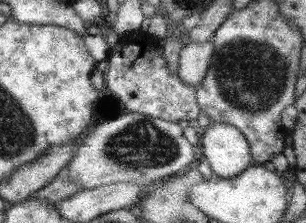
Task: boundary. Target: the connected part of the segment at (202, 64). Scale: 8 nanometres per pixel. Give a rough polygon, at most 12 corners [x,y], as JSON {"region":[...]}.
{"region":[[211,41],[185,42],[181,82],[202,84],[212,60]]}

